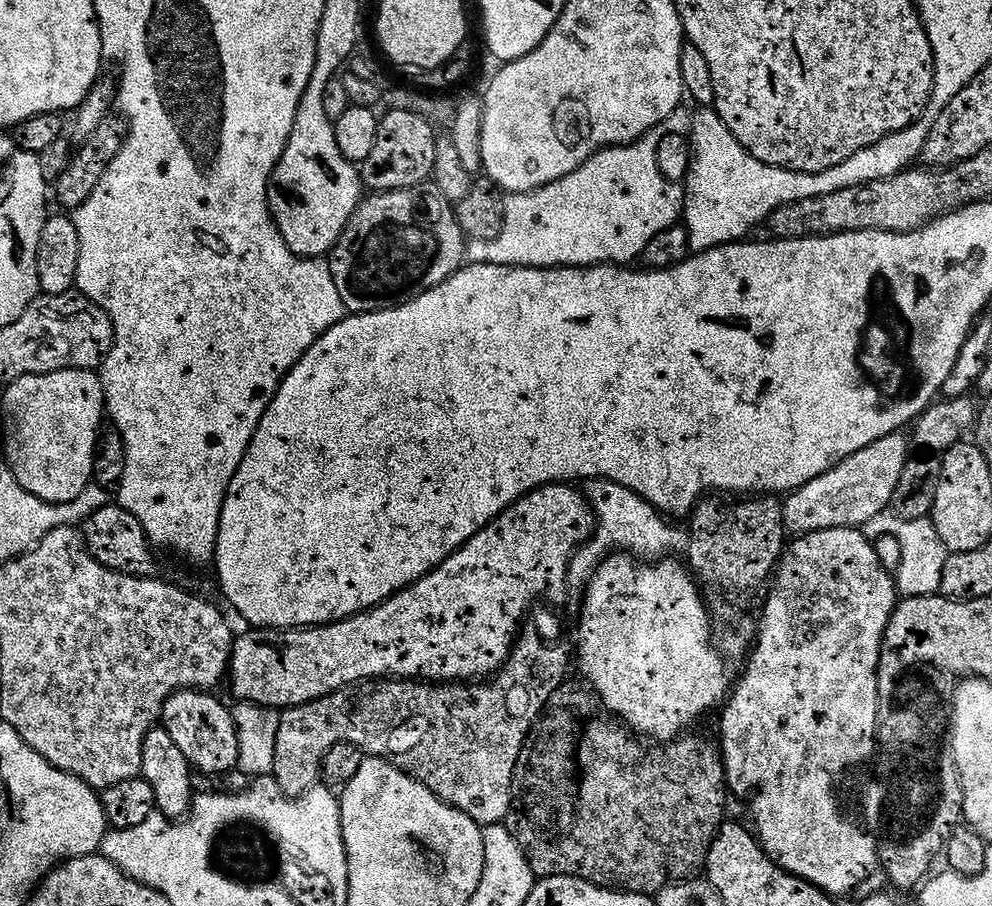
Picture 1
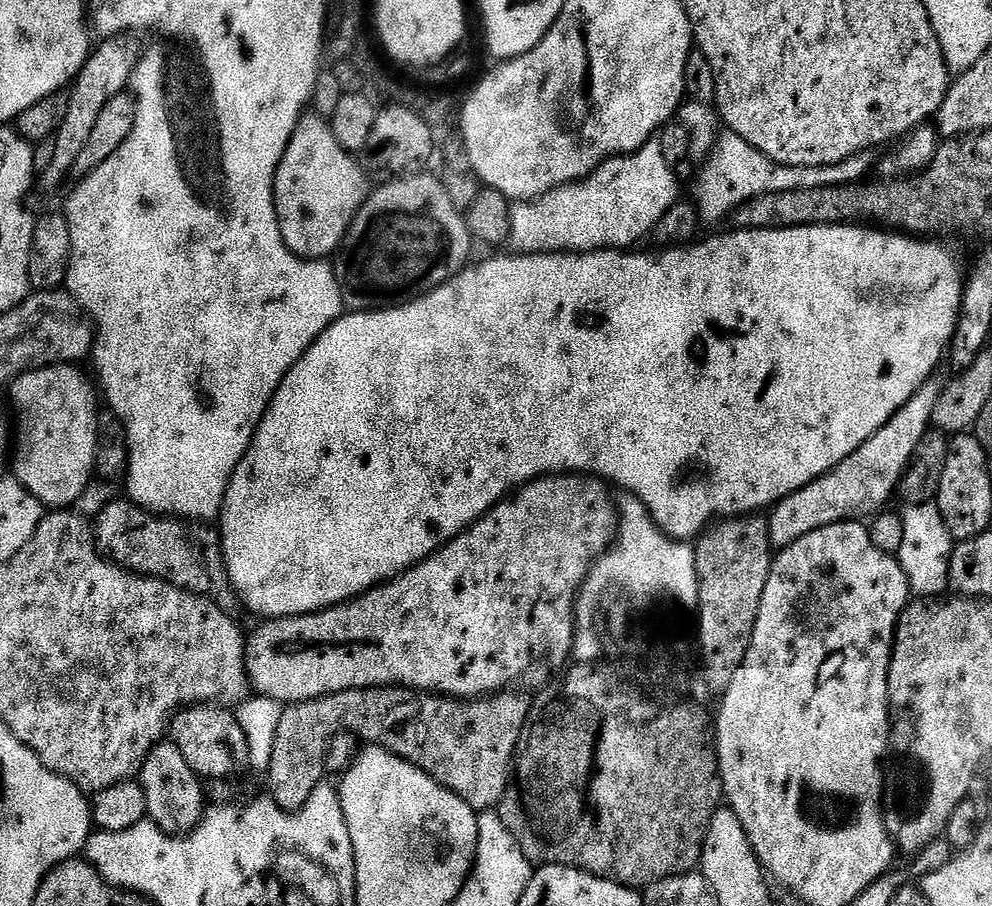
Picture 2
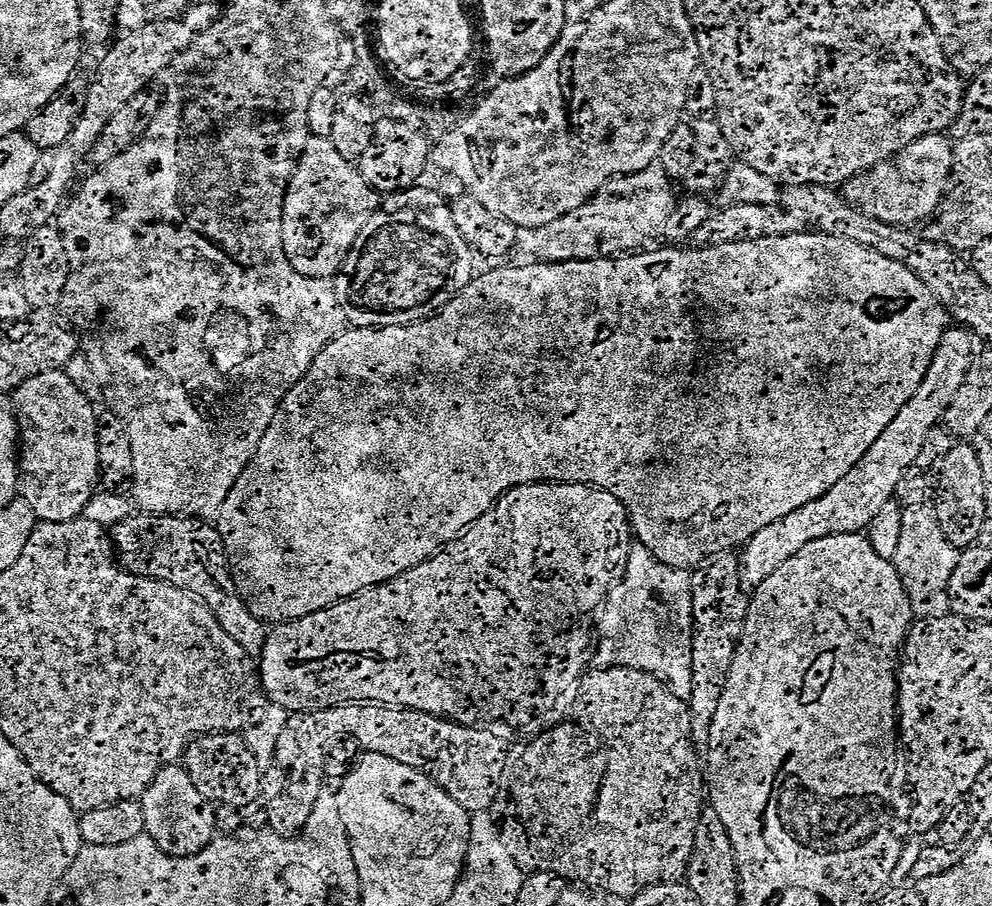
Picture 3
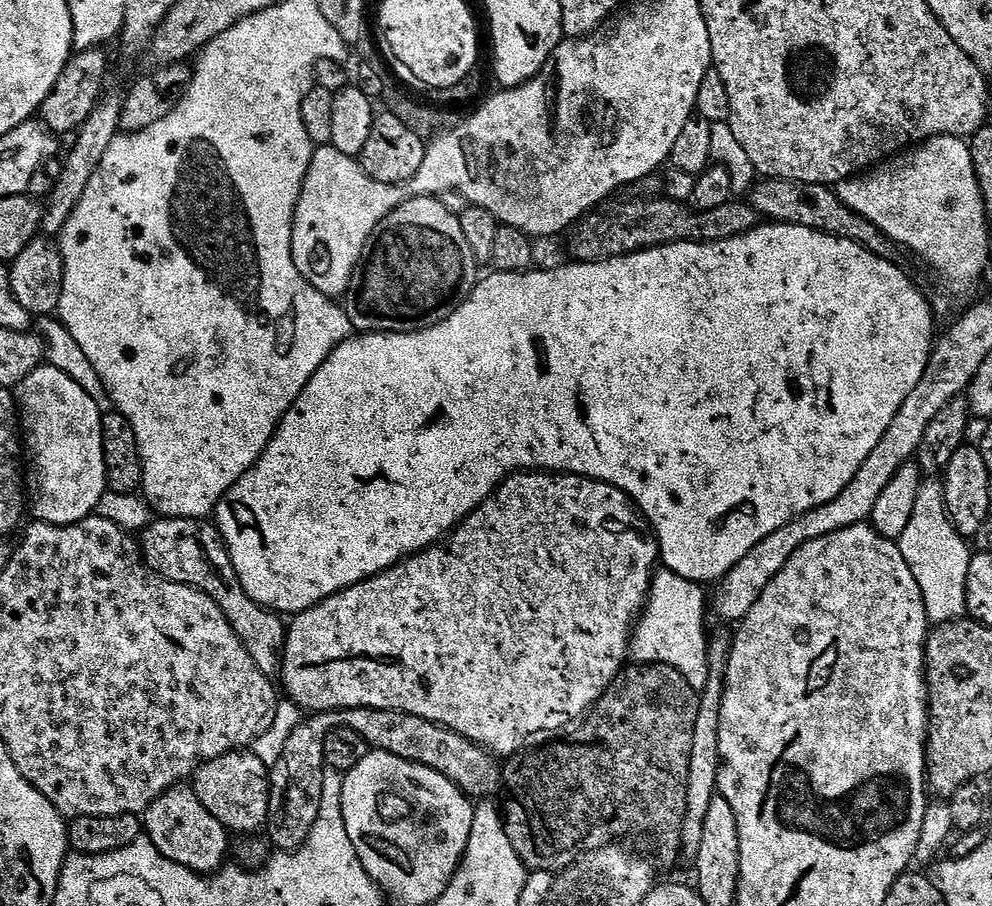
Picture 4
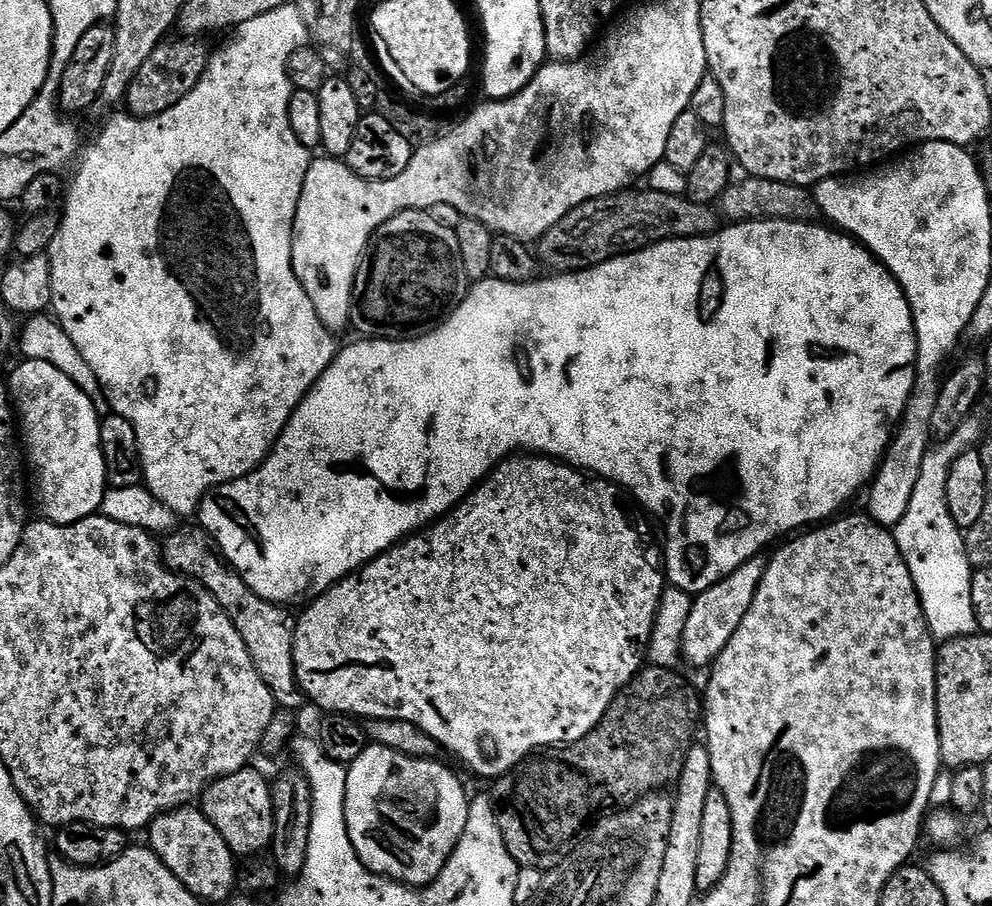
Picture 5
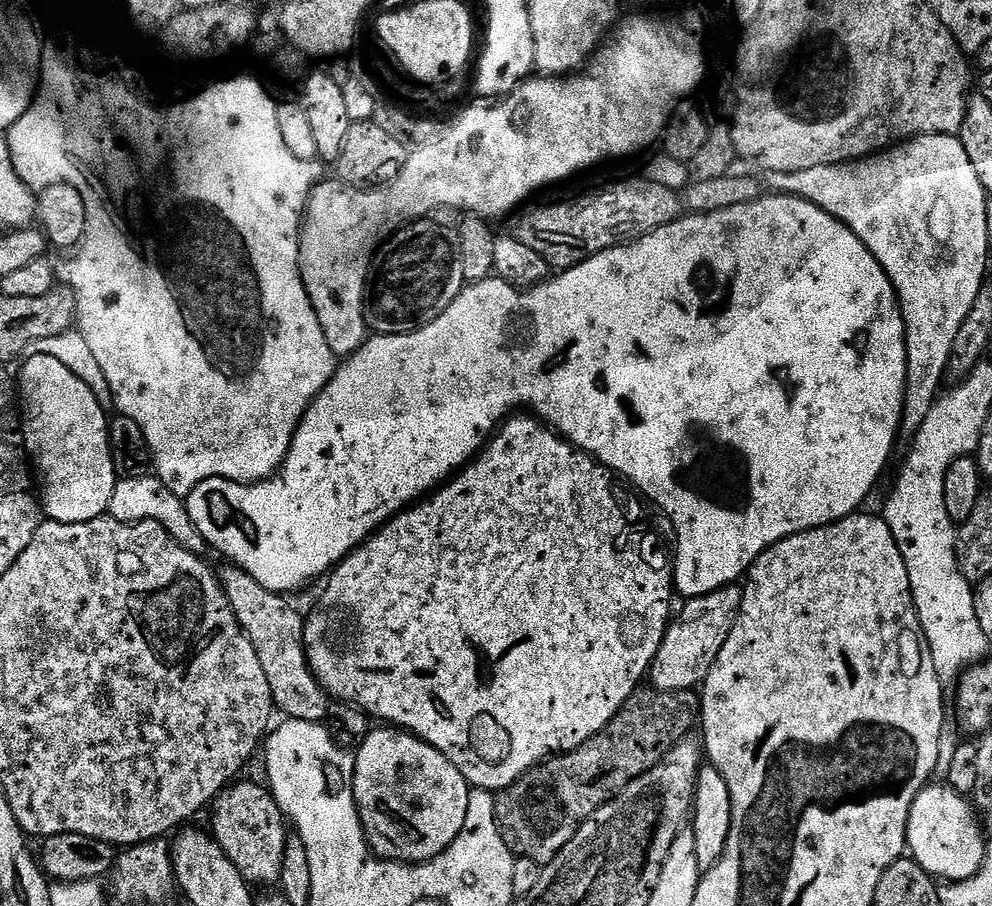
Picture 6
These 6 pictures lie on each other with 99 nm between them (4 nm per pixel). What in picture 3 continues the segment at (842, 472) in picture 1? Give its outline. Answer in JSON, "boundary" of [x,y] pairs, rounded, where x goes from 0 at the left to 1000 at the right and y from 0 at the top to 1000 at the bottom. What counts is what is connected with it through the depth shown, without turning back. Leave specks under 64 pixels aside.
{"boundary":[[[960,364],[952,370],[938,408],[929,426],[925,426],[921,439],[917,439],[917,444],[905,453],[901,466],[893,470],[889,483],[877,492],[861,519],[857,519],[857,523],[853,523],[845,536],[829,545],[829,550],[813,554],[813,558],[800,563],[800,567],[792,567],[792,572],[784,572],[784,576],[776,576],[772,585],[764,585],[764,589],[760,589],[760,594],[752,602],[754,610],[749,610],[748,618],[751,624],[762,623],[763,641],[776,638],[776,634],[780,634],[788,620],[796,620],[796,616],[800,616],[808,603],[817,603],[819,596],[858,587],[870,588],[875,584],[877,576],[881,576],[881,567],[885,567],[885,563],[889,563],[889,558],[902,549],[905,532],[909,532],[913,519],[921,514],[921,506],[925,506],[929,488],[933,488],[933,479],[938,479],[938,475],[951,465],[952,455],[958,444],[962,444],[962,435],[966,435],[974,422],[982,396],[980,379],[981,372],[972,364]]]}

